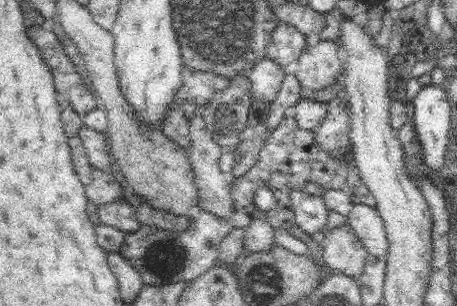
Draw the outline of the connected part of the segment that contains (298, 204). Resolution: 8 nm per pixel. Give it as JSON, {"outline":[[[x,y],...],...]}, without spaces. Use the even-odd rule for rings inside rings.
{"outline":[[[290,191],[290,207],[294,209],[296,225],[304,233],[308,233],[308,235],[318,233],[326,225],[328,207],[324,205],[324,199],[320,195]]]}

